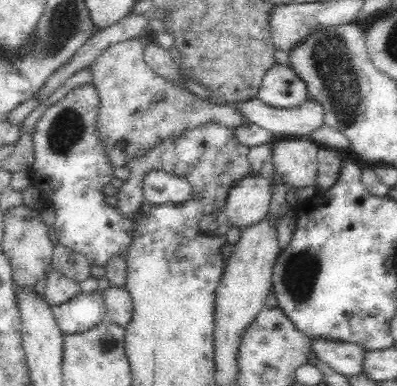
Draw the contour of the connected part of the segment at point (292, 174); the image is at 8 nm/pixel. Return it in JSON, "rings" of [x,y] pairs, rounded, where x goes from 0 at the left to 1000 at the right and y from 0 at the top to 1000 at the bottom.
{"rings":[[[718,355],[685,378],[693,446],[748,490],[796,479],[804,383],[801,370],[771,355]]]}

